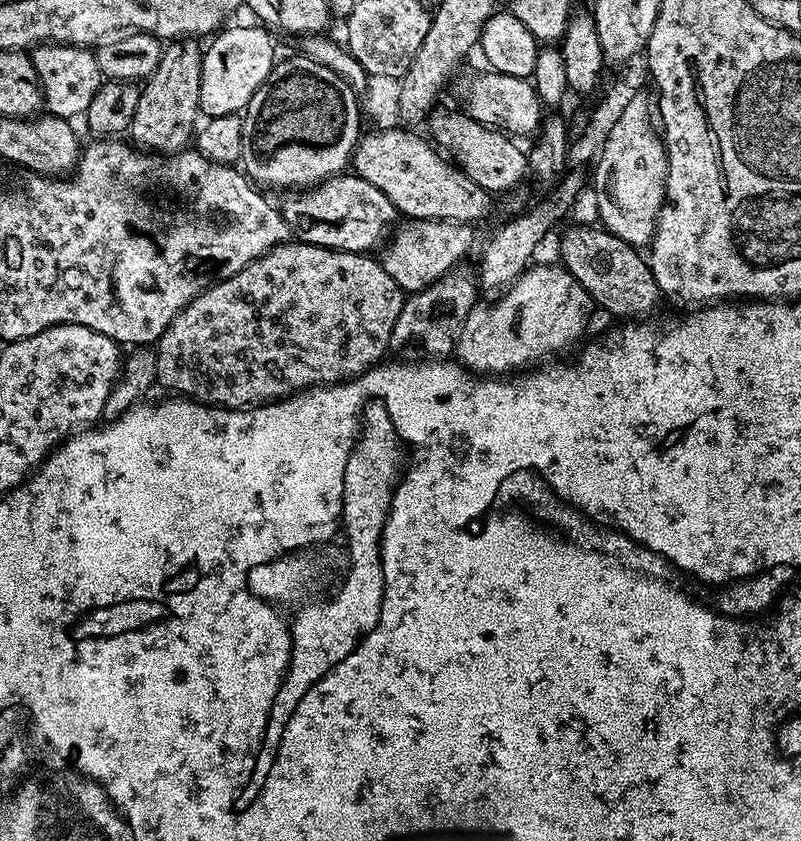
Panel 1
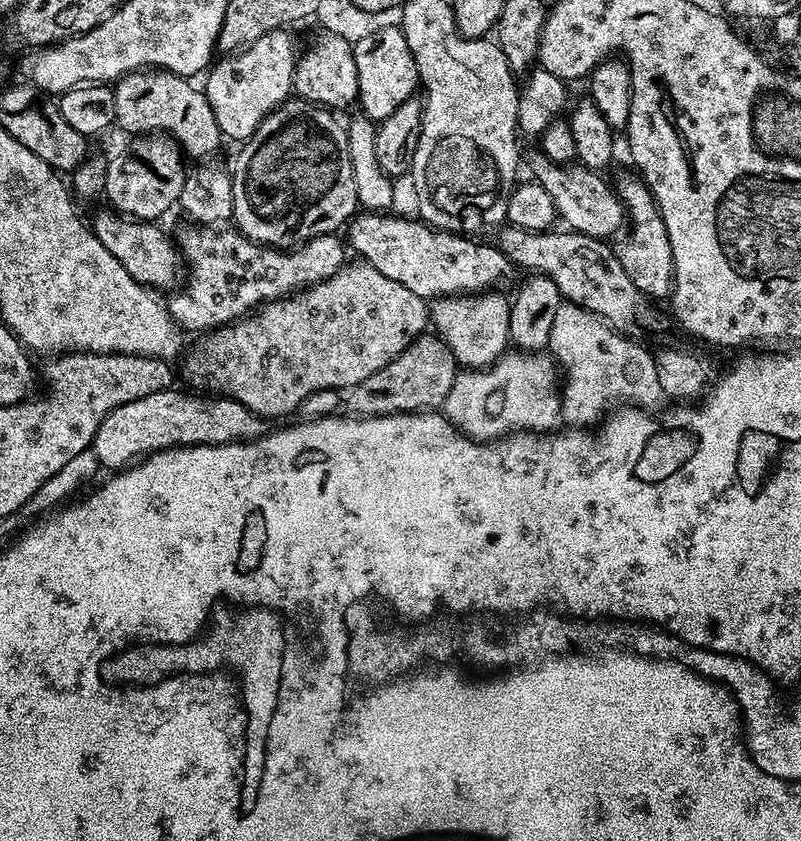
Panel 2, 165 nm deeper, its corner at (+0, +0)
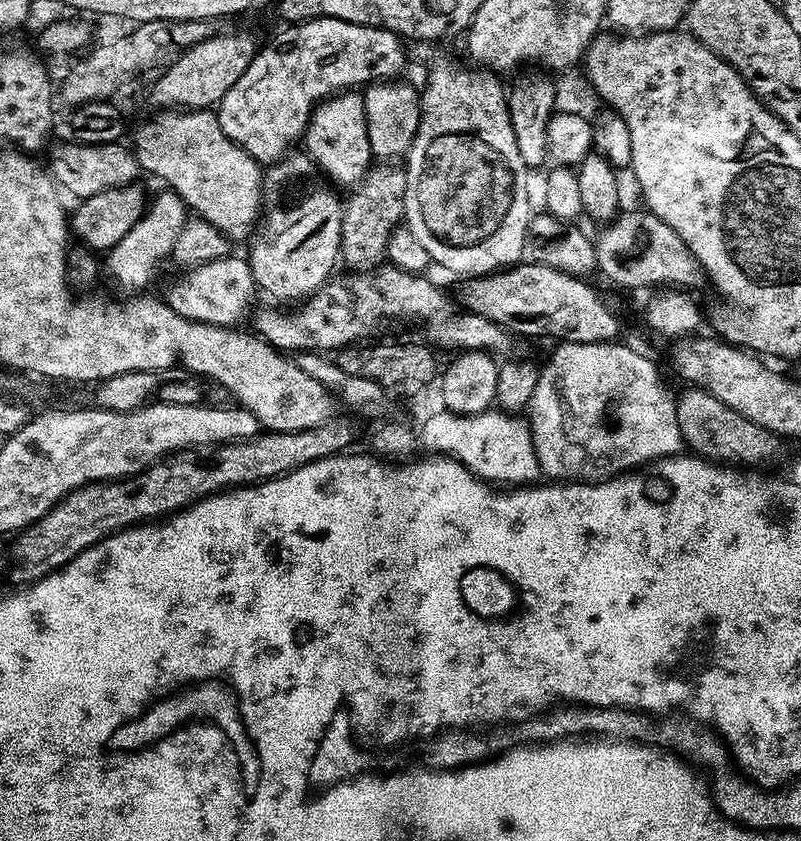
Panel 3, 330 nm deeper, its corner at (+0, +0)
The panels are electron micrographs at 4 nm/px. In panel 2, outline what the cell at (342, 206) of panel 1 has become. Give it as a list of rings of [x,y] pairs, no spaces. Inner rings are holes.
[[[364,210],[359,213],[347,225],[346,235],[347,243],[350,245],[351,251],[352,248],[357,252],[359,259],[363,263],[374,266],[374,270],[378,270],[378,274],[386,274],[386,278],[392,279],[393,282],[399,282],[402,286],[406,286],[406,290],[414,290],[414,294],[423,296],[425,298],[435,298],[438,296],[462,296],[465,294],[479,294],[481,292],[486,292],[492,289],[495,289],[497,286],[500,286],[500,283],[507,278],[508,275],[514,271],[514,265],[512,261],[506,258],[506,254],[502,254],[500,249],[496,247],[495,243],[488,242],[488,244],[476,244],[475,239],[469,238],[467,236],[462,236],[454,232],[441,232],[438,228],[432,228],[429,224],[425,224],[423,220],[419,218],[413,218],[413,220],[407,220],[404,216],[388,216],[392,214],[385,214],[384,212],[372,212],[369,210]]]

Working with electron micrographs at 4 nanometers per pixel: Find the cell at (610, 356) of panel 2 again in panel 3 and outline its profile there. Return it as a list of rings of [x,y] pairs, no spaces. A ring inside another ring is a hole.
[[[560,342],[555,345],[552,357],[540,368],[538,386],[534,386],[534,398],[530,398],[526,409],[526,419],[532,431],[532,441],[536,457],[540,463],[541,473],[556,482],[599,482],[610,480],[613,476],[623,476],[654,460],[664,456],[675,456],[685,451],[686,445],[682,438],[682,430],[678,430],[678,414],[676,402],[672,394],[664,389],[664,380],[656,369],[656,364],[648,356],[635,352],[628,344],[621,342]]]

